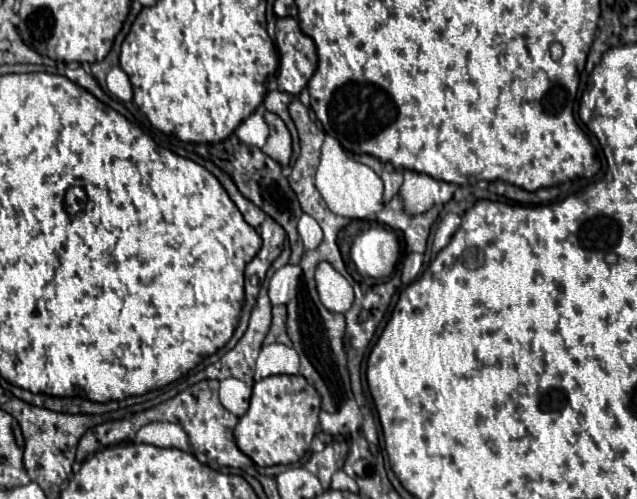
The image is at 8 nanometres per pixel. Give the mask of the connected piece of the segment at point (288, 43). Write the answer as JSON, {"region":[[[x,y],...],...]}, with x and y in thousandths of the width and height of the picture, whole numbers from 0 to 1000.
{"region":[[[457,34],[435,38],[432,86],[441,114],[435,154],[438,182],[469,190],[482,174],[482,162],[488,158],[491,142],[498,138],[495,86],[473,66],[469,46]]]}

